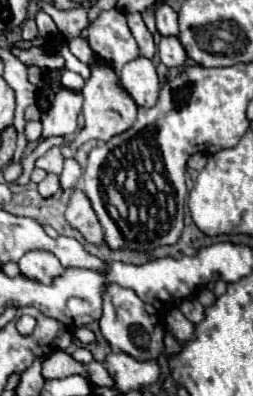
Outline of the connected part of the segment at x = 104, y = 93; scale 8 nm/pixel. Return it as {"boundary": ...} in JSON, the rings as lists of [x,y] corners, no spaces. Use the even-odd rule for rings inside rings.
{"boundary":[[[98,63],[90,65],[90,79],[86,81],[86,85],[82,89],[82,97],[84,97],[84,105],[82,105],[84,127],[76,133],[72,149],[66,149],[66,145],[62,147],[64,157],[72,157],[76,145],[80,145],[84,141],[90,141],[90,139],[110,141],[110,137],[124,133],[126,129],[130,129],[130,125],[134,125],[138,107],[136,107],[134,99],[128,95],[128,91],[122,87],[118,75],[108,65],[98,65]]]}

